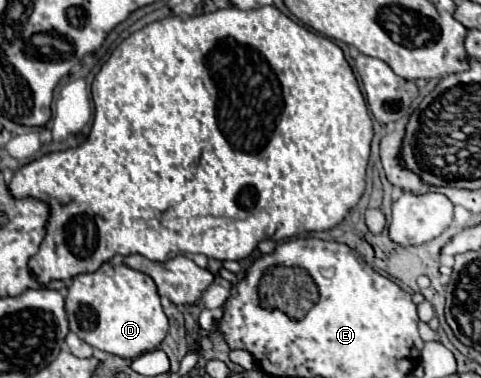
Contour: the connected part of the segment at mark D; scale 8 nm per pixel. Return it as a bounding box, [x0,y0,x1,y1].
[66,262,168,360]

